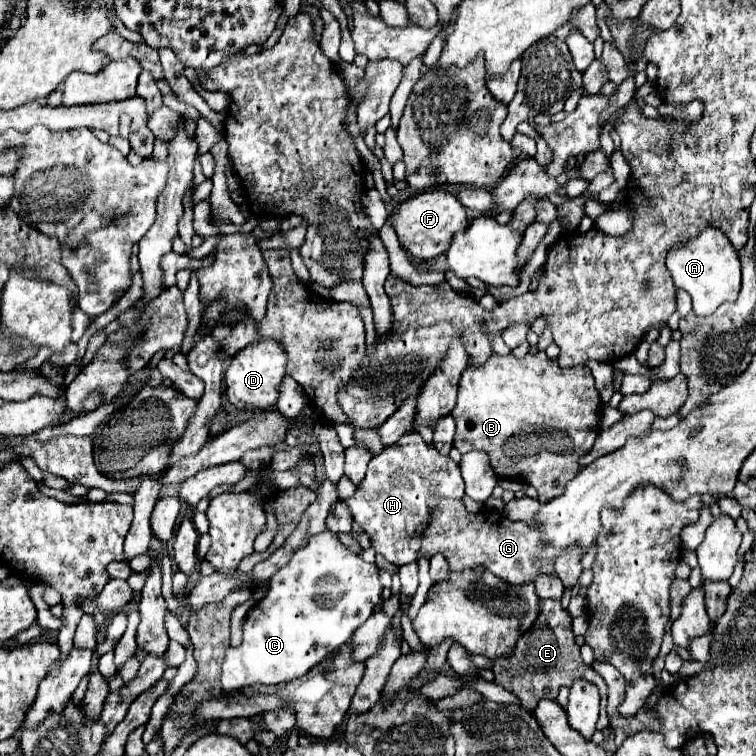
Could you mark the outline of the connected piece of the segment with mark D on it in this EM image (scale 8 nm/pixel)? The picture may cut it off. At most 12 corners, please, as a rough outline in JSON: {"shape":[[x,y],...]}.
{"shape":[[272,338],[242,348],[224,376],[240,410],[270,410],[286,376]]}

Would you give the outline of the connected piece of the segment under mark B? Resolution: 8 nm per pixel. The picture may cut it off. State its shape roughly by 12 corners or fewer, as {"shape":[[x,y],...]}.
{"shape":[[492,354],[458,382],[454,448],[546,502],[600,434],[586,366]]}

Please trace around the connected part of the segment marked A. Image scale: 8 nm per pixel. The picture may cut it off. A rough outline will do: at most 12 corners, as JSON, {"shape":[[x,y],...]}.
{"shape":[[708,226],[665,263],[698,316],[740,290],[738,252]]}

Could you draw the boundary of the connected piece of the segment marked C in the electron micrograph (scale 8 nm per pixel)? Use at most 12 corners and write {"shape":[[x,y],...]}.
{"shape":[[324,532],[270,578],[222,690],[304,676],[382,598]]}

